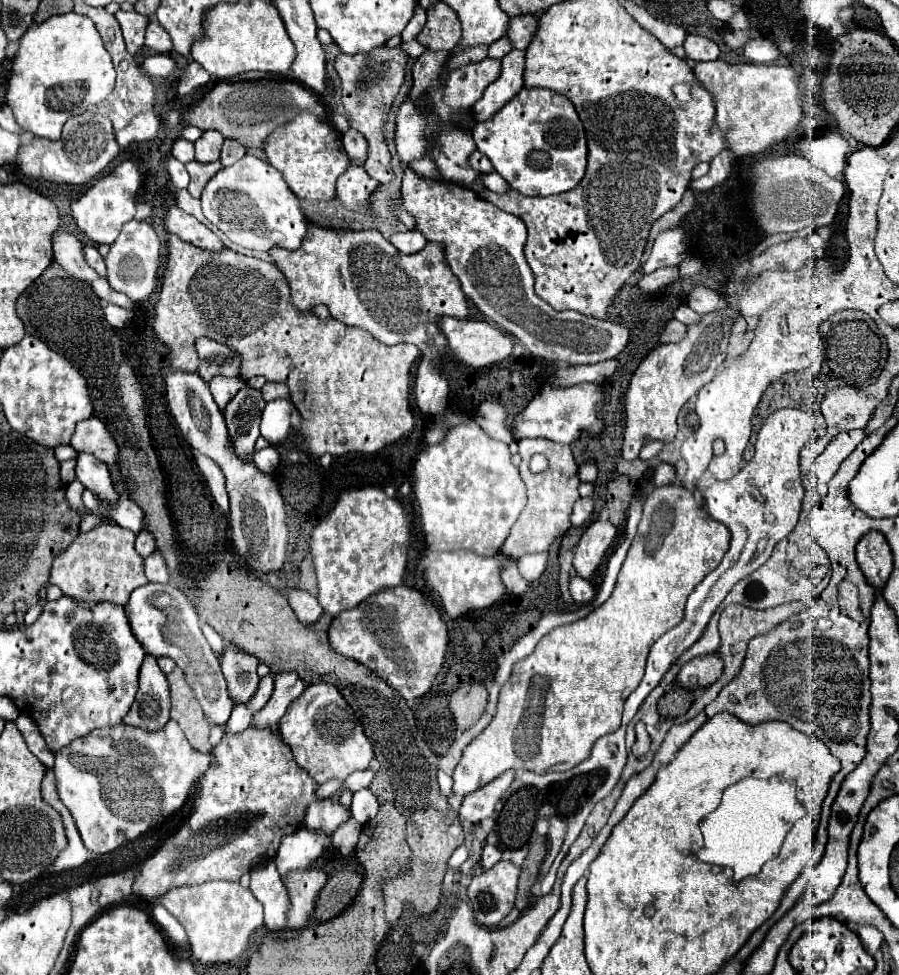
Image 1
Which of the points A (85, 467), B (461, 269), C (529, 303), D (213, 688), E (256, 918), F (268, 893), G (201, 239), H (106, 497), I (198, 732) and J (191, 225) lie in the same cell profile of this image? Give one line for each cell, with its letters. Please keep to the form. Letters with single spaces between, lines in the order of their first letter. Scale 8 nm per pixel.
A H
B C
D
E
F
G J
I

